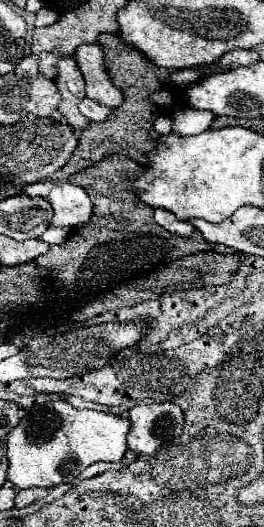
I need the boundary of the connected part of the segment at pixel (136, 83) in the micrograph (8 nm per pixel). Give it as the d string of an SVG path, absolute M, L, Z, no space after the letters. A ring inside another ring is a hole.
M100 35L98 37L100 47L104 49L106 55L106 69L114 81L116 87L120 87L124 91L124 103L116 109L114 119L108 119L106 123L90 123L88 129L82 131L82 137L78 139L78 147L74 151L74 155L70 157L70 163L58 173L54 175L54 179L68 179L72 173L78 173L94 163L98 163L100 159L104 159L106 155L126 155L134 161L138 161L140 165L148 165L148 153L156 149L156 141L152 139L150 131L152 125L158 117L172 117L178 109L186 109L186 89L188 87L178 87L176 83L170 81L170 69L162 69L158 65L154 65L150 59L144 57L142 51L138 51L132 45L126 45L122 41L120 35ZM154 91L172 91L174 95L174 105L172 107L158 107L150 101L150 95Z

